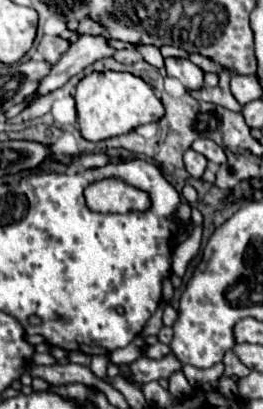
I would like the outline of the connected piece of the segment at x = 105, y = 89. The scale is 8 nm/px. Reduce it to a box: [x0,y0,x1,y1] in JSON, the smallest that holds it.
[75,72,163,142]

